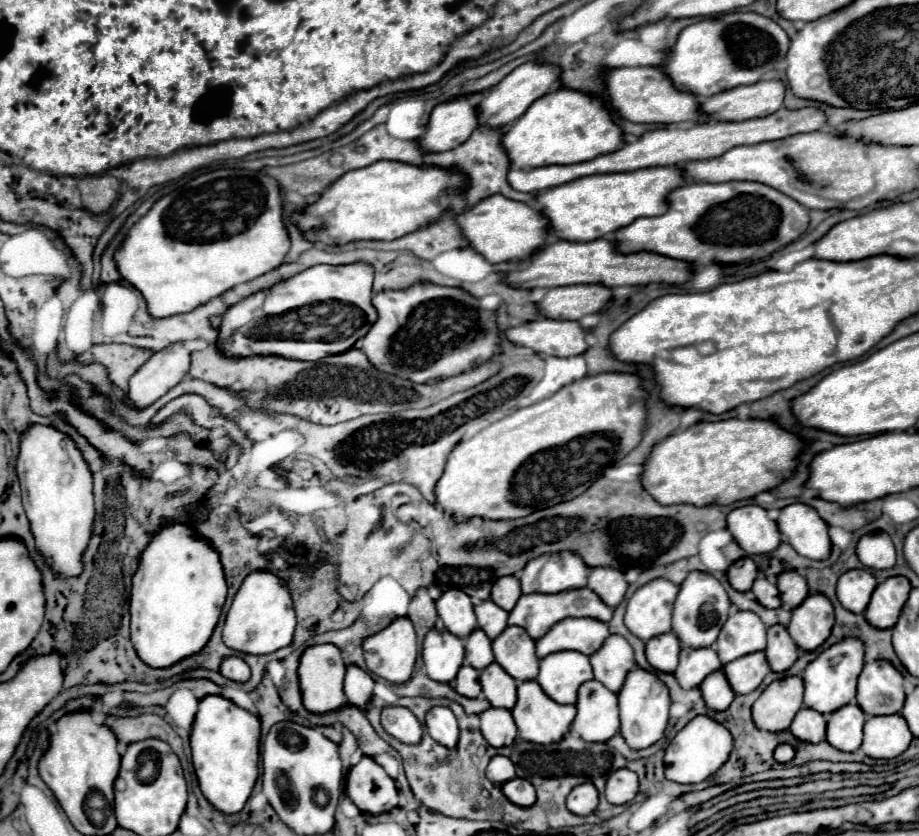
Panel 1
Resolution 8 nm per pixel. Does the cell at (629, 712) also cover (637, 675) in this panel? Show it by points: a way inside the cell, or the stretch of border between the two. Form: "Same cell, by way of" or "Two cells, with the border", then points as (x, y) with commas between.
Same cell, by way of (636, 694)

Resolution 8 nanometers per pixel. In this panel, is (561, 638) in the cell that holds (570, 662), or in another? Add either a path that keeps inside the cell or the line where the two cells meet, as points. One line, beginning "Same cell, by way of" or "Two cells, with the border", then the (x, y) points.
Two cells, with the border (539, 659), (548, 657), (548, 654), (559, 653), (559, 651), (562, 650), (575, 650), (577, 653), (586, 654), (586, 656), (589, 657)

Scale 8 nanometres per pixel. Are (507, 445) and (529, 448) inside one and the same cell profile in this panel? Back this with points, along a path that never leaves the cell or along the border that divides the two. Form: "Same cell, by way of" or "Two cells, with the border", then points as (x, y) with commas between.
Same cell, by way of (518, 448)

